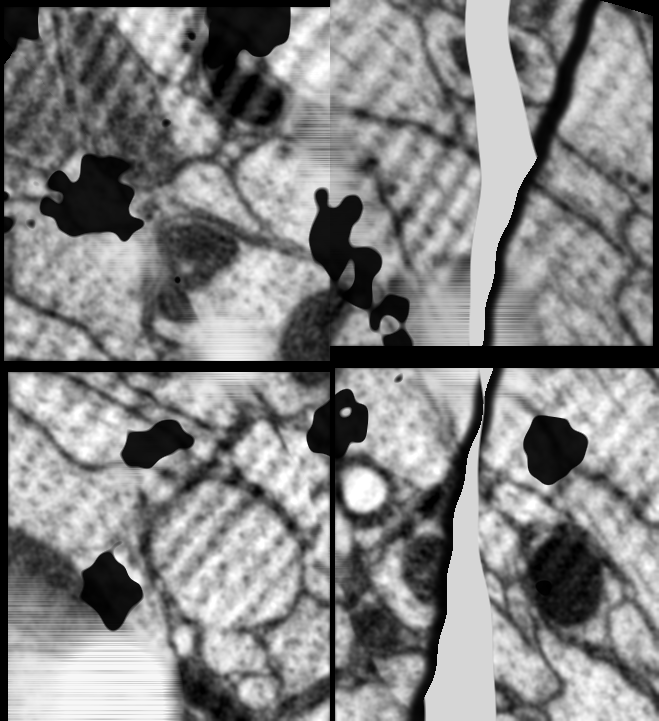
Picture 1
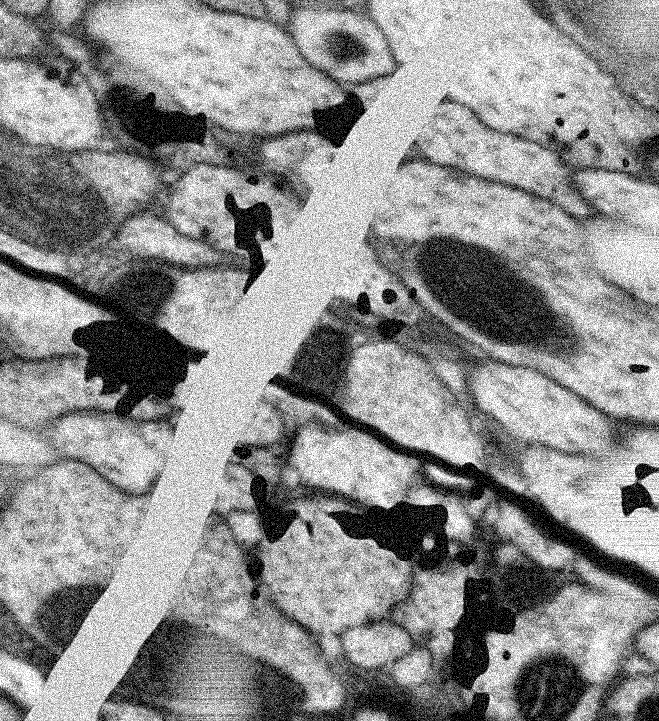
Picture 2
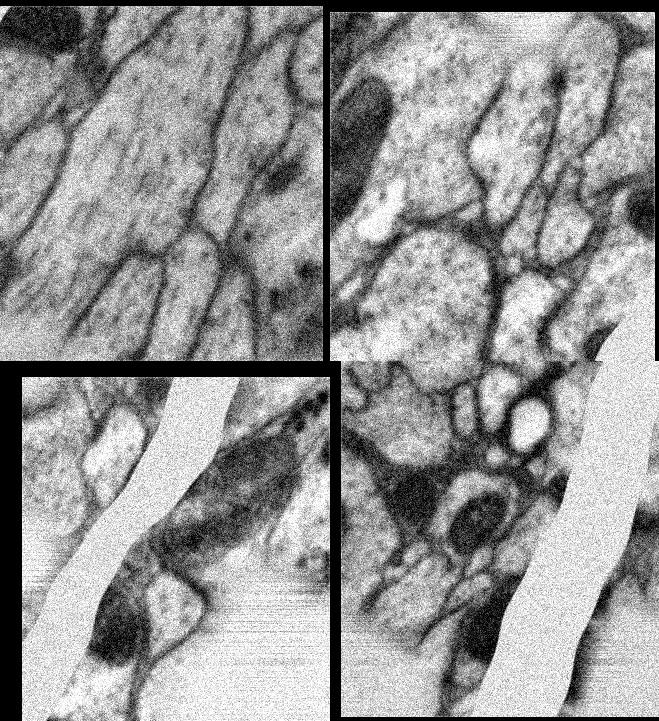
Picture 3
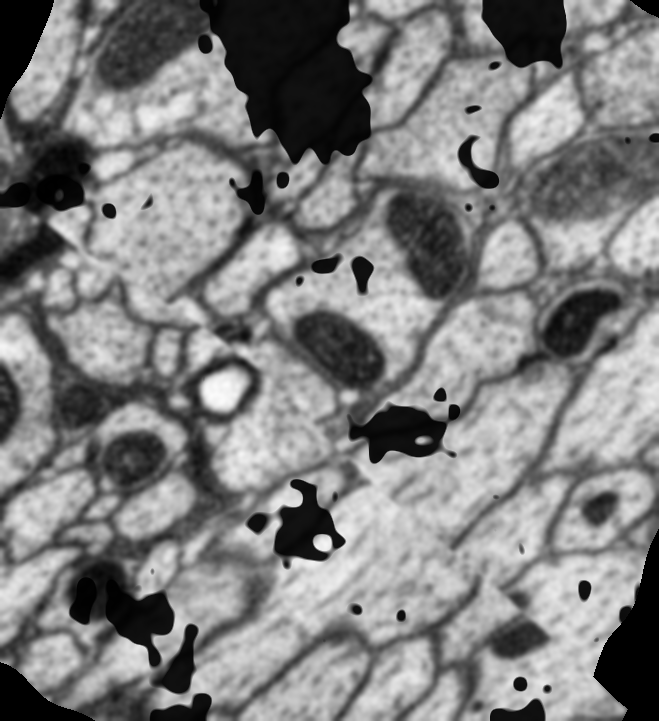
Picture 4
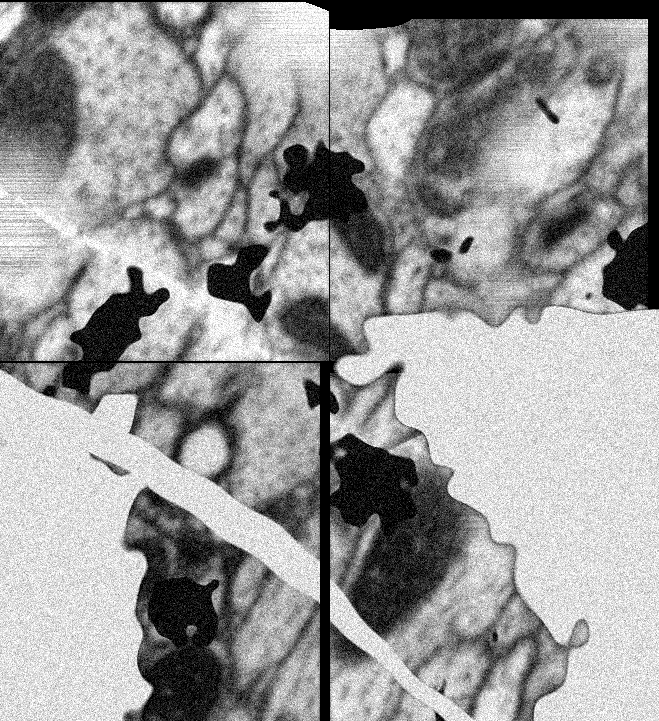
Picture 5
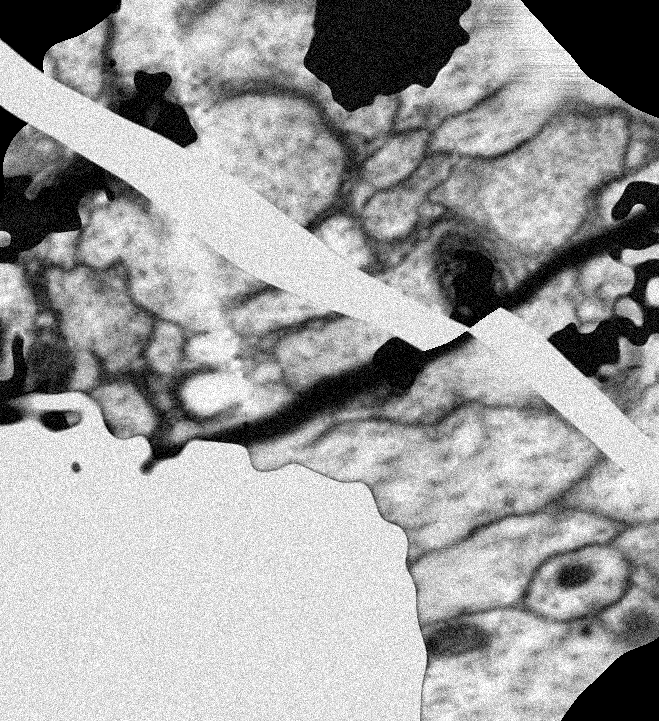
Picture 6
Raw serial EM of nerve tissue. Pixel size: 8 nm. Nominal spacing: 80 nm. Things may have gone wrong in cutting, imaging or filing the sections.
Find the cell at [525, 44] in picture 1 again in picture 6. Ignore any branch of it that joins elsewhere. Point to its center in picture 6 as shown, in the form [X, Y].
[576, 586]

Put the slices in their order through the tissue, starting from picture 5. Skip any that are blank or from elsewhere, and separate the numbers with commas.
5, 2, 1, 3, 4, 6

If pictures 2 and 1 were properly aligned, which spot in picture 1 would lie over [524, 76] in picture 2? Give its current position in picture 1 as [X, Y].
[617, 115]

